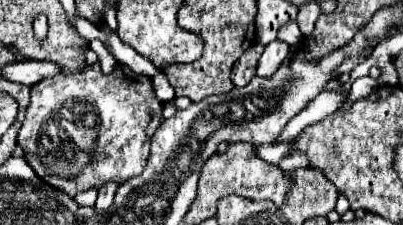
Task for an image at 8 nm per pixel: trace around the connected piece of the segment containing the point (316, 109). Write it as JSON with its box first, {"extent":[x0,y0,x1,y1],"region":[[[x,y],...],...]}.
{"extent":[279,82,349,140],"region":[[[349,82],[343,84],[339,90],[329,90],[329,92],[321,92],[313,102],[309,102],[309,106],[305,110],[301,110],[295,118],[289,120],[289,124],[285,126],[283,134],[279,140],[289,140],[293,136],[297,136],[303,128],[307,128],[313,122],[321,122],[325,116],[337,112],[337,108],[343,104],[345,94],[349,92]]]}

